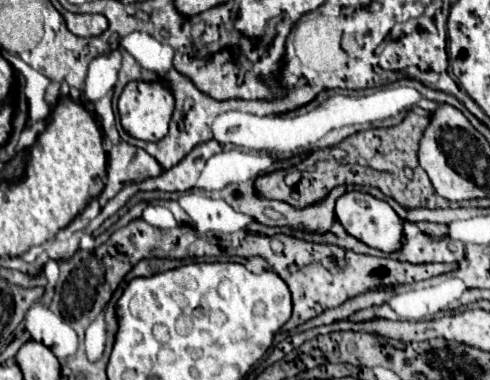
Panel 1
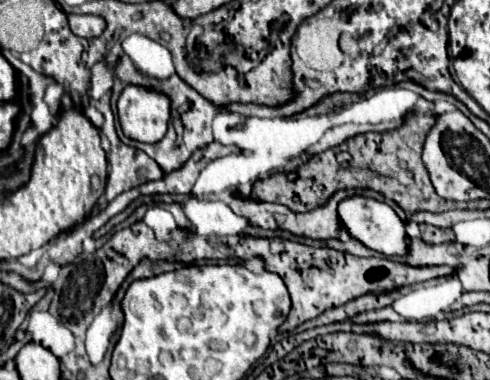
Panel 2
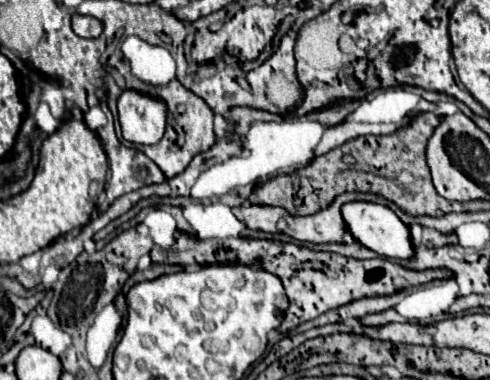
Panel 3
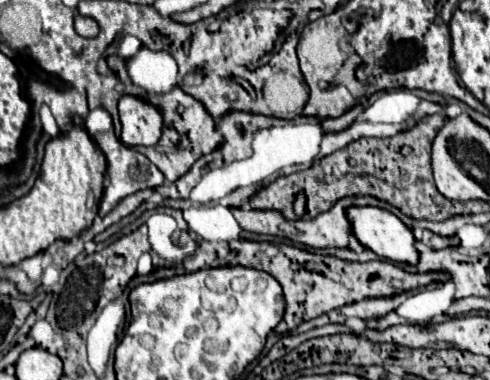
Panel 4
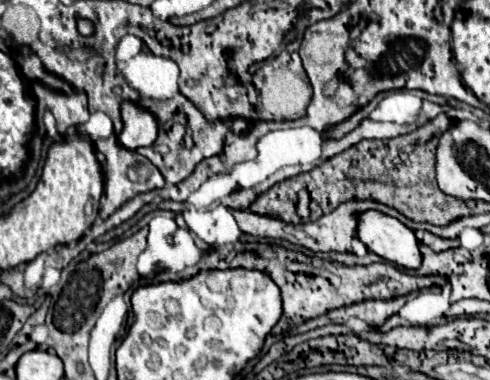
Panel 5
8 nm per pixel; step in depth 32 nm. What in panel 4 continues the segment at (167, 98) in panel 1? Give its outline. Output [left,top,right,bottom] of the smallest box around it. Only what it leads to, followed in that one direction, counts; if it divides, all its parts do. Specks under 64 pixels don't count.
[120,96,160,146]

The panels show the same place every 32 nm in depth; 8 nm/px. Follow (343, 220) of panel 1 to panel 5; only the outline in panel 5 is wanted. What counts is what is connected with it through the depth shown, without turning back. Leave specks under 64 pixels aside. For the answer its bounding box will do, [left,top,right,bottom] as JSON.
[358,210,422,270]

